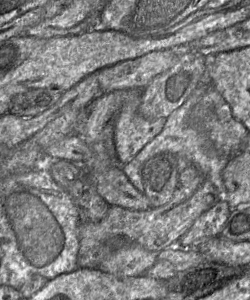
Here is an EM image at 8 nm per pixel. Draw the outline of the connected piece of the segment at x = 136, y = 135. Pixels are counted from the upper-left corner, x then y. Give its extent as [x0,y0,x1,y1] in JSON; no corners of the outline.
[114,91,166,166]

